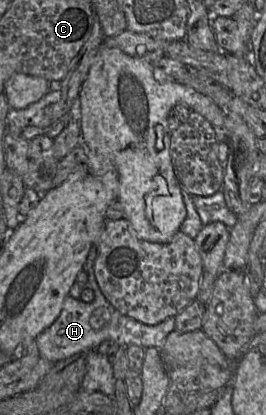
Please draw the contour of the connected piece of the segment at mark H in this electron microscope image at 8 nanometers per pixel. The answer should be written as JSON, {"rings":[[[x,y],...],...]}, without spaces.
{"rings":[[[97,242],[89,249],[83,269],[88,273],[86,287],[94,292],[94,300],[85,303],[80,299],[67,296],[58,318],[36,337],[36,344],[41,358],[54,364],[80,352],[95,351],[94,349],[105,340],[110,340],[122,348],[137,345],[144,349],[149,347],[161,351],[166,337],[175,330],[175,317],[169,317],[156,325],[146,325],[130,317],[122,315],[105,298],[94,274],[94,262],[97,257]]]}

